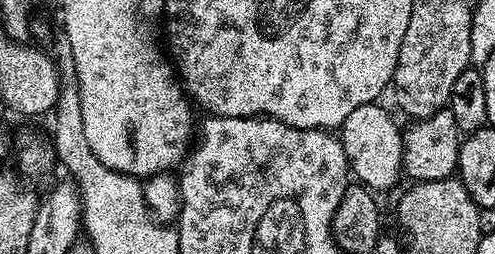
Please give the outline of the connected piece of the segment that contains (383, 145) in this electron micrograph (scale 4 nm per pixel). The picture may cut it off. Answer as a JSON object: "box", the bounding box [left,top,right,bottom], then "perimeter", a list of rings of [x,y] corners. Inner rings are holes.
{"box":[341,104,404,192],"perimeter":[[[361,104],[361,108],[356,108],[354,112],[349,112],[349,116],[345,116],[341,127],[341,141],[350,173],[354,177],[356,174],[359,177],[356,179],[372,192],[389,189],[404,173],[404,137],[401,128],[399,130],[398,124],[391,119],[390,112],[379,105],[383,104]]]}

